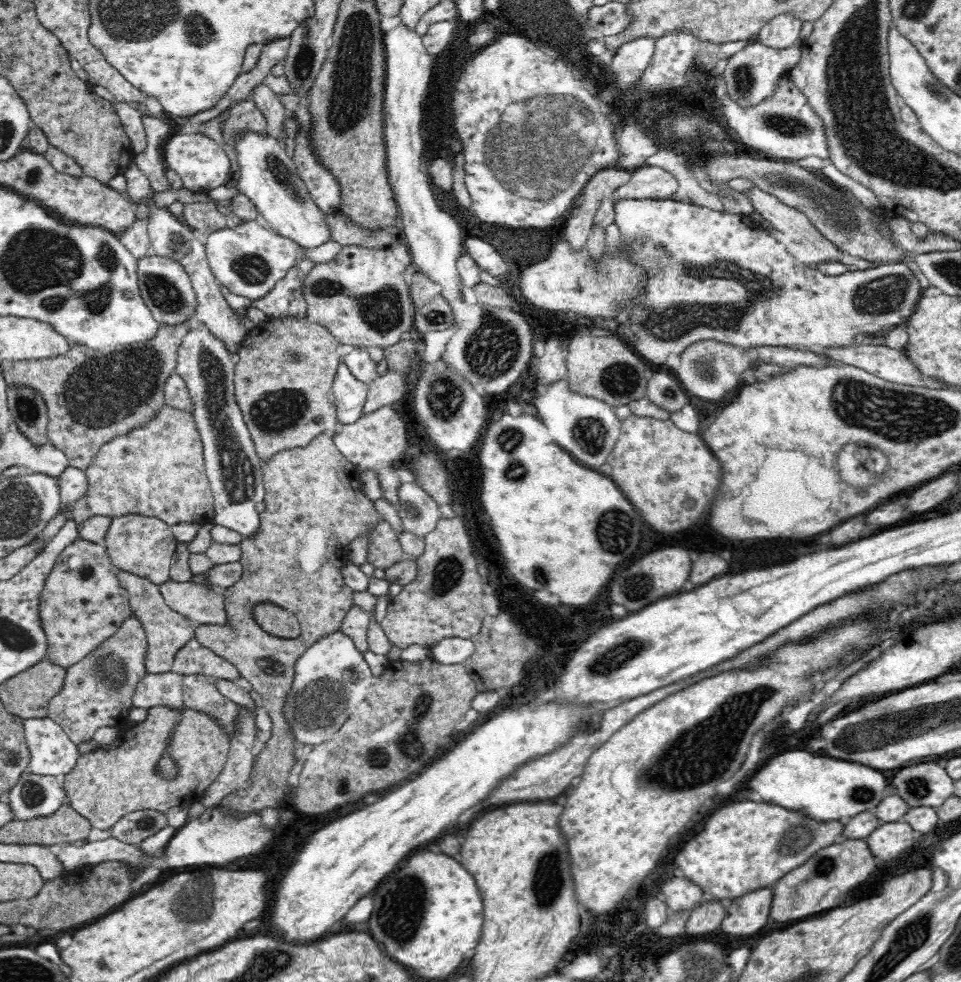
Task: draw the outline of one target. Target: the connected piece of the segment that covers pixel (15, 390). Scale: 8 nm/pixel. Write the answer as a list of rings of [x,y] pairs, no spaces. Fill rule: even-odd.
[[[25,384],[7,385],[6,392],[7,405],[20,433],[36,445],[46,443],[49,416],[44,397]]]

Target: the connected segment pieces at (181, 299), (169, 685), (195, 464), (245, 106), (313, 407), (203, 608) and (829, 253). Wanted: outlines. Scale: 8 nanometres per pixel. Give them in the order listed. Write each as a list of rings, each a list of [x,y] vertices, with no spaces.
[[[145,255],[137,260],[137,275],[143,301],[160,324],[176,326],[195,317],[199,302],[182,264],[168,256]]]
[[[172,671],[160,674],[147,673],[137,684],[133,695],[134,709],[168,707],[180,713],[186,710],[183,675]]]
[[[160,406],[154,418],[142,427],[115,437],[104,444],[92,460],[92,465],[84,470],[87,476],[88,491],[73,506],[73,520],[76,524],[88,520],[90,516],[120,517],[127,514],[140,514],[156,517],[169,525],[178,523],[210,523],[213,520],[215,501],[209,478],[205,473],[203,443],[196,429],[194,417],[186,410],[173,406]]]
[[[253,99],[239,102],[228,111],[228,118],[222,122],[220,131],[227,143],[236,150],[235,146],[246,133],[258,135],[267,134],[267,120],[262,111],[255,106]]]
[[[295,316],[267,319],[249,330],[239,348],[234,386],[246,427],[252,435],[252,441],[256,443],[256,453],[262,462],[267,462],[281,451],[307,446],[321,433],[336,432],[339,421],[333,380],[338,365],[342,362],[342,357],[338,355],[340,344],[325,326],[306,318],[298,320]]]
[[[168,579],[159,585],[166,604],[199,624],[227,625],[229,623],[225,597],[217,589],[208,589],[198,583],[176,582]]]
[[[758,187],[748,188],[748,190],[742,190],[744,195],[746,195],[755,208],[772,227],[776,230],[788,234],[796,244],[798,244],[798,258],[804,260],[806,264],[810,262],[820,263],[831,263],[836,261],[836,263],[844,264],[848,267],[848,270],[863,271],[869,268],[877,267],[882,262],[872,262],[866,260],[865,258],[860,258],[859,256],[852,256],[842,252],[838,245],[834,245],[830,242],[820,231],[818,231],[810,222],[809,218],[799,210],[780,202],[775,196],[764,192]]]

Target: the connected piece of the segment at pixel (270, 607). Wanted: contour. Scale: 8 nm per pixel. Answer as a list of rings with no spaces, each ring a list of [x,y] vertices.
[[[258,602],[252,606],[252,617],[260,628],[269,635],[282,638],[296,638],[300,636],[301,626],[295,614],[281,608],[273,602]]]

